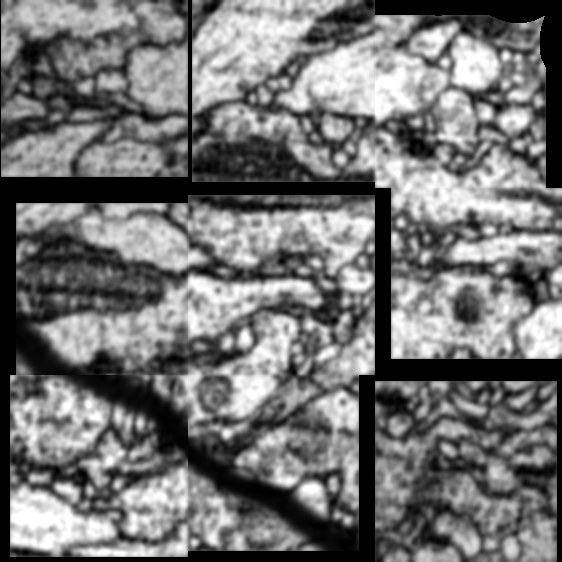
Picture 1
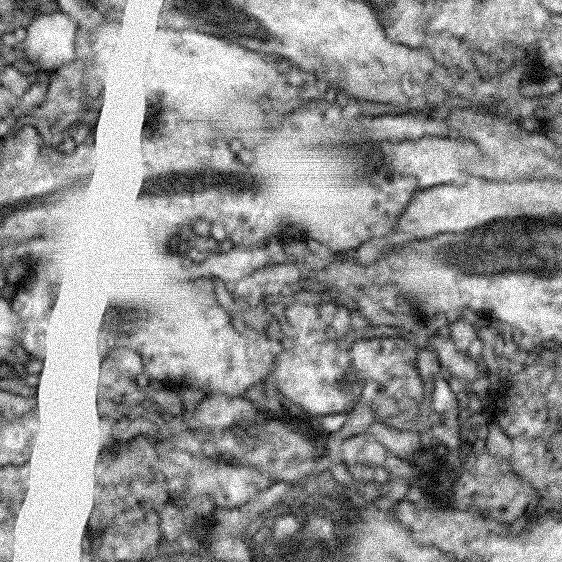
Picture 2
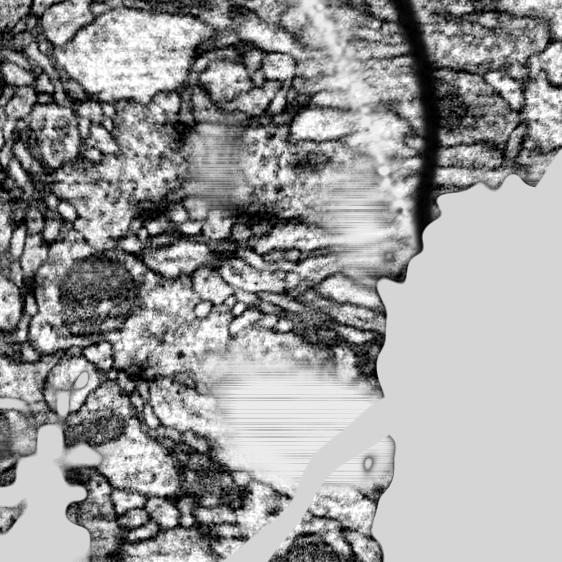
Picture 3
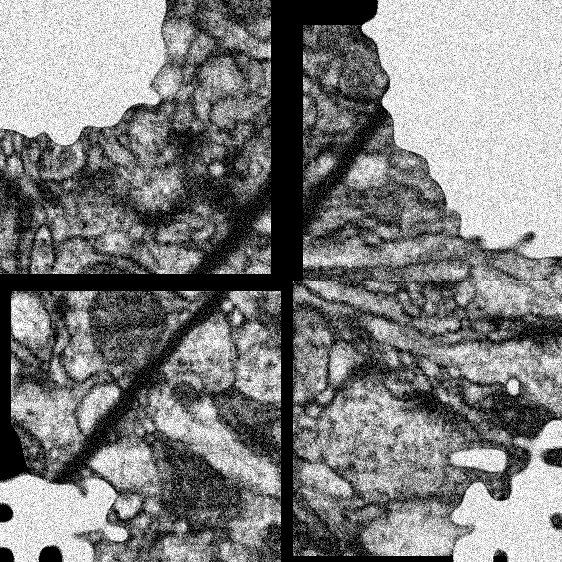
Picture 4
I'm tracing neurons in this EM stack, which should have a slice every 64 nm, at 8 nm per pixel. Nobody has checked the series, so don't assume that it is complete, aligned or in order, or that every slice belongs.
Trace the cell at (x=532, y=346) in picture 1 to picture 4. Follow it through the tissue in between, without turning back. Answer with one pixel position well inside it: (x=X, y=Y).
(x=30, y=323)

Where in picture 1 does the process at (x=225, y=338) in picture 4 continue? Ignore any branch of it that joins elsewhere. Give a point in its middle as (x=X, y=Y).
(x=412, y=328)

